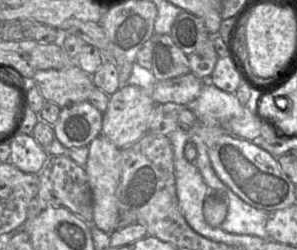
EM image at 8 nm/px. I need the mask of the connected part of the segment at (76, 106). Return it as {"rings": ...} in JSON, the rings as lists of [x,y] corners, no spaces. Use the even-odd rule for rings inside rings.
{"rings":[[[88,101],[76,102],[60,108],[54,137],[68,148],[88,146],[100,135],[102,121],[102,113]]]}

